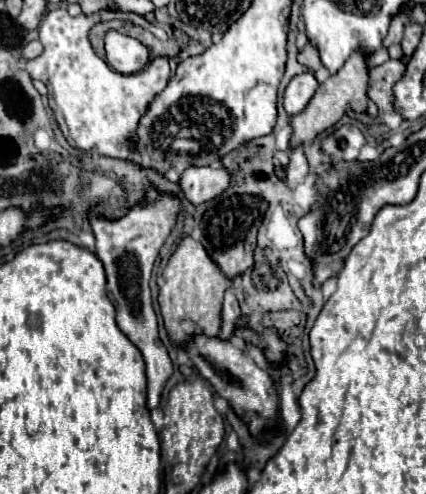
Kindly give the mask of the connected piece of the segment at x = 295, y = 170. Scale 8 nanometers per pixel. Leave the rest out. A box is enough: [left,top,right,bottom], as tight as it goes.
[285,146,309,188]

